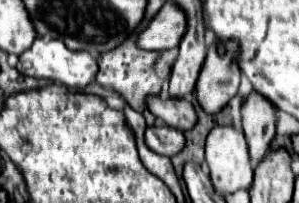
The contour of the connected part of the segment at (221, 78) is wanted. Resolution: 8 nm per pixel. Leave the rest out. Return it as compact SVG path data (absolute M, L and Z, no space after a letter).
M214 45L208 49L202 71L196 81L196 99L204 113L214 115L238 93L240 71L232 55L218 55Z

